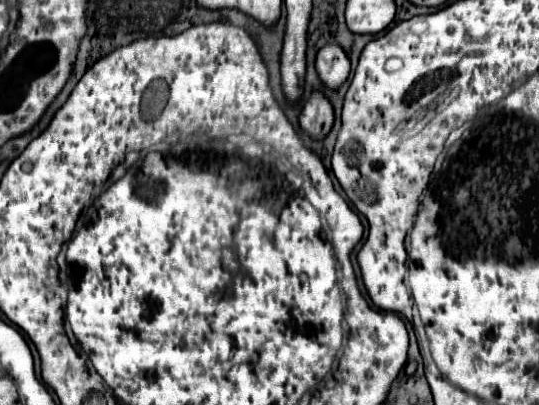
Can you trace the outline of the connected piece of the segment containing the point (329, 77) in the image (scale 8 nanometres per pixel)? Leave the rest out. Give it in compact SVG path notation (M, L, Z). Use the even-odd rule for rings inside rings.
M324 46L316 56L316 72L324 86L338 90L350 74L350 60L340 46Z

